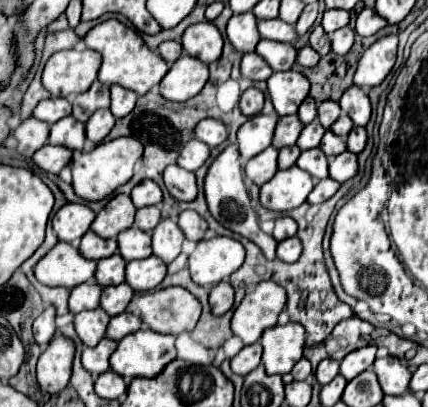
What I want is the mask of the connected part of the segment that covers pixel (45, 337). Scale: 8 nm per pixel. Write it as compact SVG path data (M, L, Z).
M47 307L33 323L33 335L39 347L45 347L55 337L55 309Z

